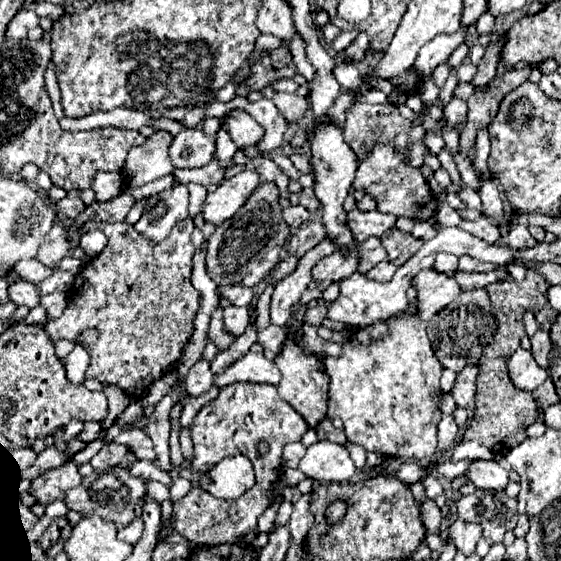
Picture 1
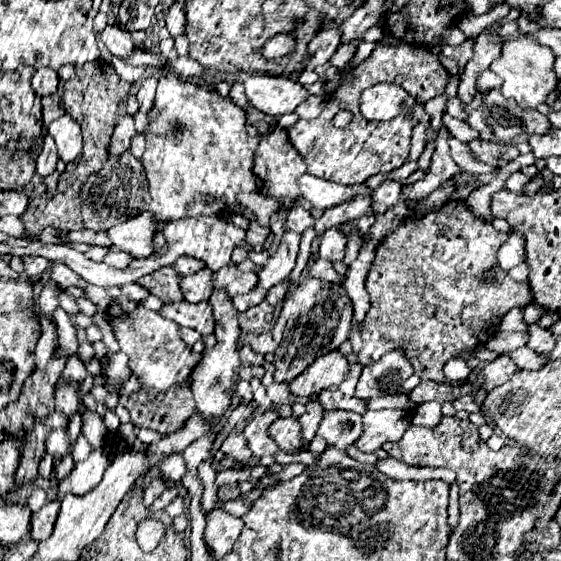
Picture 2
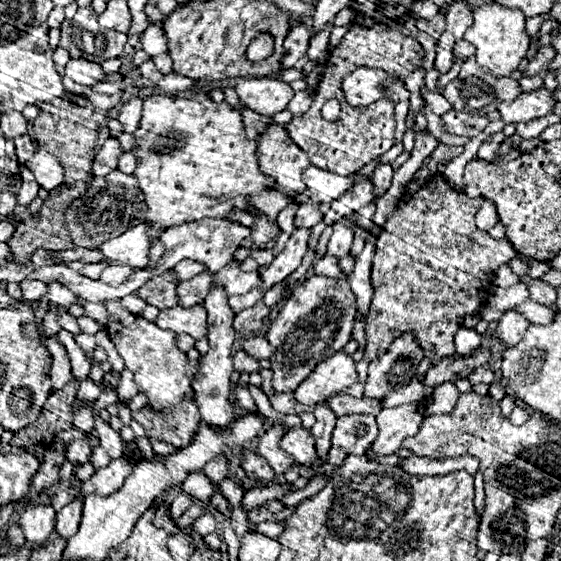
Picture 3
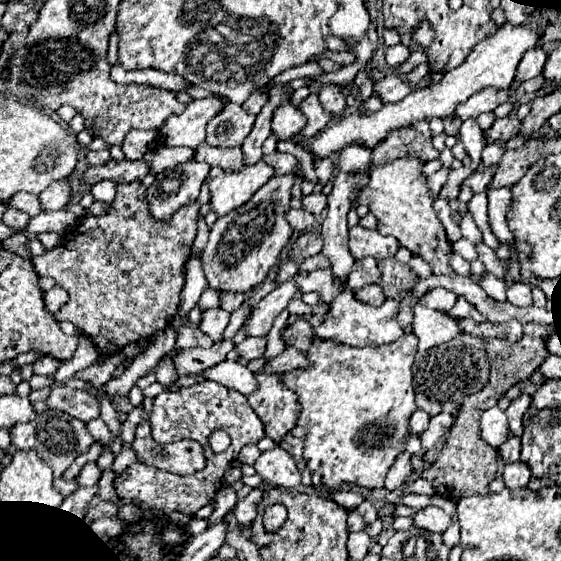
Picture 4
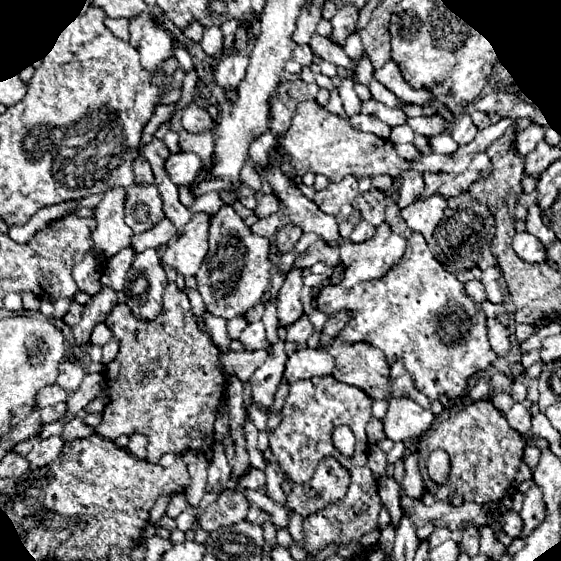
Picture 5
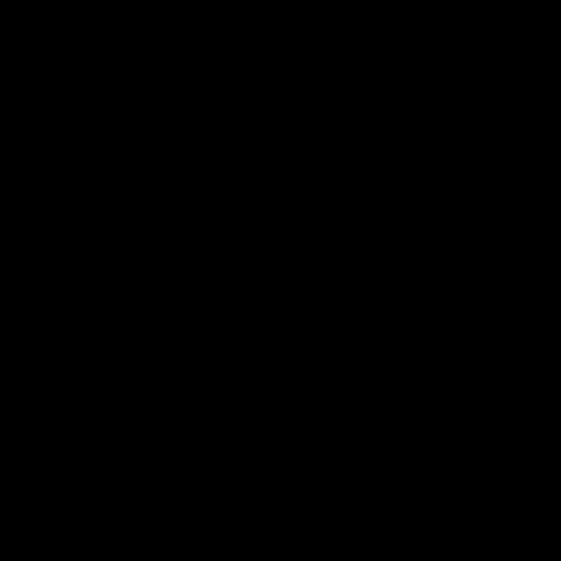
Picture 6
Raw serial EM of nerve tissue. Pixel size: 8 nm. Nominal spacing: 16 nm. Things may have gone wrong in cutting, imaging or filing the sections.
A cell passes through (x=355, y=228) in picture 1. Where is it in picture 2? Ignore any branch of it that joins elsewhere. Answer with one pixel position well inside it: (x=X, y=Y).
(x=201, y=318)

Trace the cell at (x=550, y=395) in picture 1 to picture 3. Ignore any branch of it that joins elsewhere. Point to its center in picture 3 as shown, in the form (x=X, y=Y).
(x=25, y=147)

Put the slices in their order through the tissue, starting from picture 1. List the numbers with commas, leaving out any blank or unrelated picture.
1, 2, 3, 4, 5

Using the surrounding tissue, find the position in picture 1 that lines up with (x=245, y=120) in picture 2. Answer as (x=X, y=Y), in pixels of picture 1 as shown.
(x=345, y=432)

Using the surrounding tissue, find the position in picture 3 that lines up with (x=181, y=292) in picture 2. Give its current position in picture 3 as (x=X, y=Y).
(x=176, y=298)

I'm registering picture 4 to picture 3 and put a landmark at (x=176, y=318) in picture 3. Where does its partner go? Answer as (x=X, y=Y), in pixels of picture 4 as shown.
(x=379, y=245)

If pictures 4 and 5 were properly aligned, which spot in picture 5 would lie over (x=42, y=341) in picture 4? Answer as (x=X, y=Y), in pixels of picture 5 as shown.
(x=158, y=487)

